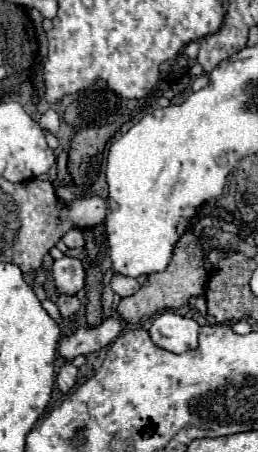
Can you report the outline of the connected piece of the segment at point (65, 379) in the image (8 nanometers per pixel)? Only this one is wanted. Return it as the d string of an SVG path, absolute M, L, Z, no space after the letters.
M65 364L59 368L59 374L57 374L57 386L63 394L67 394L73 386L75 386L75 380L77 380L77 368L73 364Z

